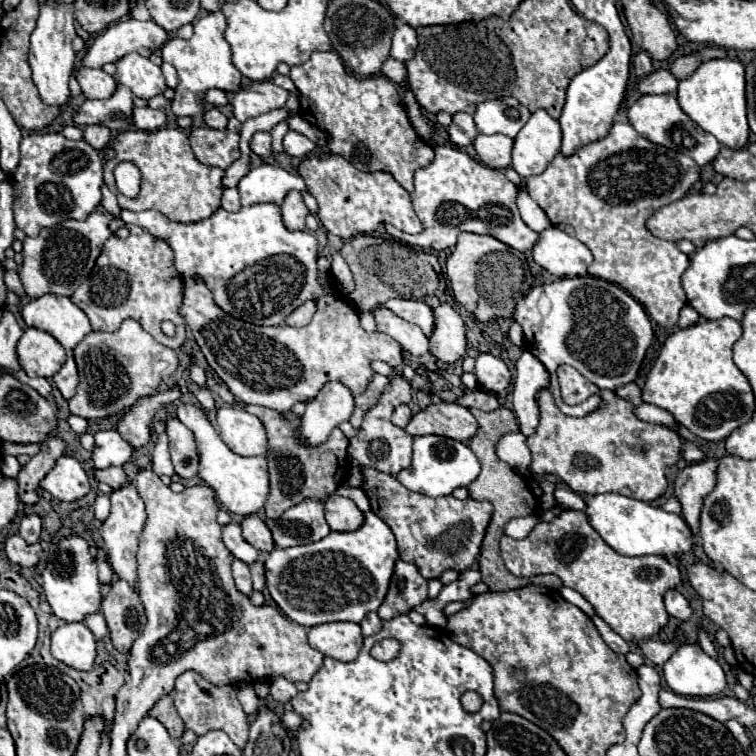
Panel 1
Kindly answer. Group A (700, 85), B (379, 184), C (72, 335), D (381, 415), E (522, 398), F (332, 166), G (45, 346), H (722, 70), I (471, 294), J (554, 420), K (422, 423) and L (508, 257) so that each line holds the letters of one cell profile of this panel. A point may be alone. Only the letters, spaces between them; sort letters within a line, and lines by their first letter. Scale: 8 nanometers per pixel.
A H
B F
C
D
E
G
I L
J
K

